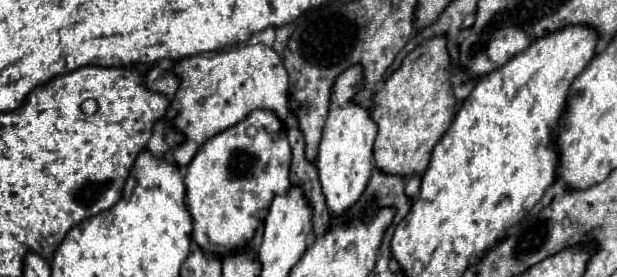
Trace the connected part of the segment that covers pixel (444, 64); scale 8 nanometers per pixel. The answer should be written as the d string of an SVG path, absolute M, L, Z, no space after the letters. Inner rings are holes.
M434 36L412 50L402 66L386 80L384 88L372 98L372 118L378 124L374 144L376 166L386 174L422 174L430 162L434 144L442 138L454 118L456 98L450 86L450 54L446 36Z

